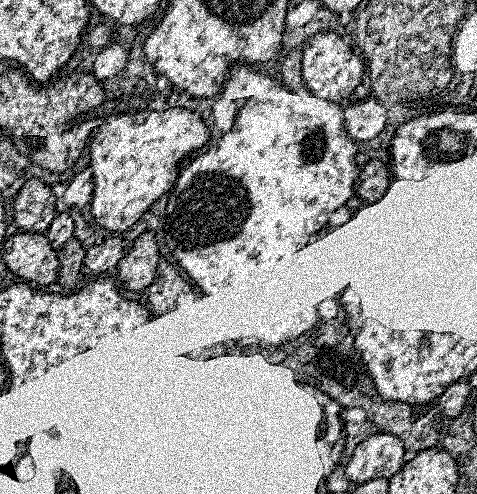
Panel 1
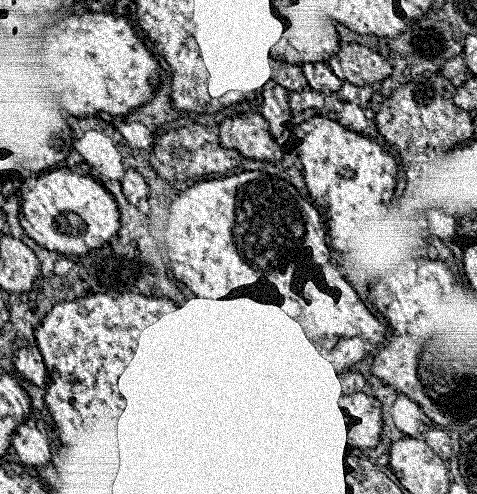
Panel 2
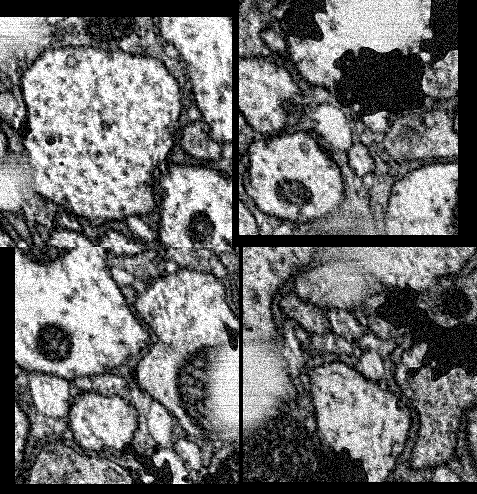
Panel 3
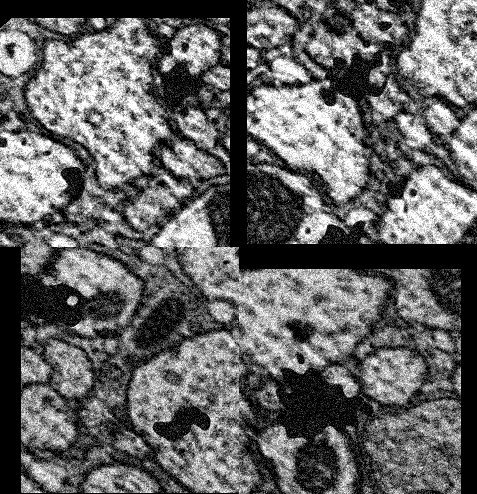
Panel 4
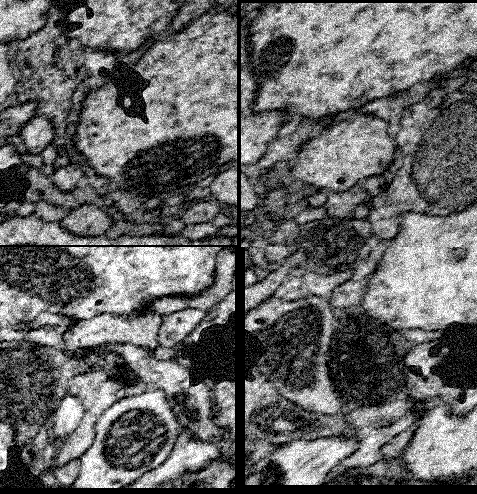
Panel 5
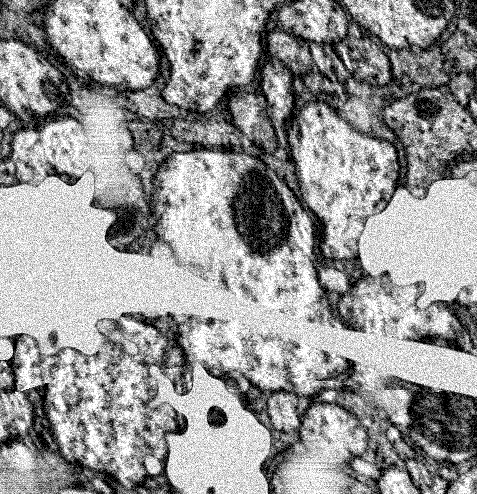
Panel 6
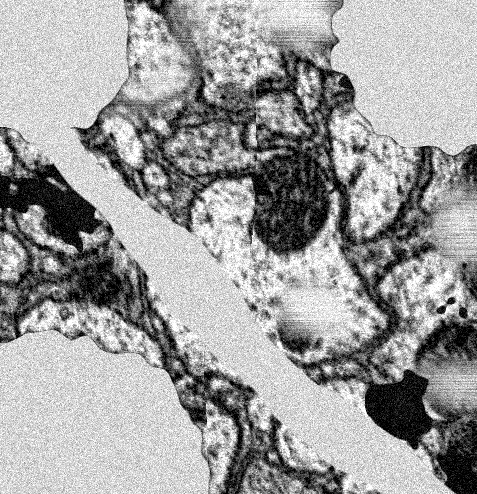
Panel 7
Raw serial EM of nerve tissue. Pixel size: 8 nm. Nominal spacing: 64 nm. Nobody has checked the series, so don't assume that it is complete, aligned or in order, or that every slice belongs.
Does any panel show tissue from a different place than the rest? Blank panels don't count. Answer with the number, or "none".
5

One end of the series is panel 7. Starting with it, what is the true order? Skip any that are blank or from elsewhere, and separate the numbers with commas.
7, 2, 3, 1, 4, 6

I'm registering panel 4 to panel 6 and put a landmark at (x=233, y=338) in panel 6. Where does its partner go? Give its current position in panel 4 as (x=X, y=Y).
(x=278, y=327)

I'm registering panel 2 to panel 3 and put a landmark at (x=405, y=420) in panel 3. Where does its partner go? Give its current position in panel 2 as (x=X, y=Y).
(x=392, y=165)

